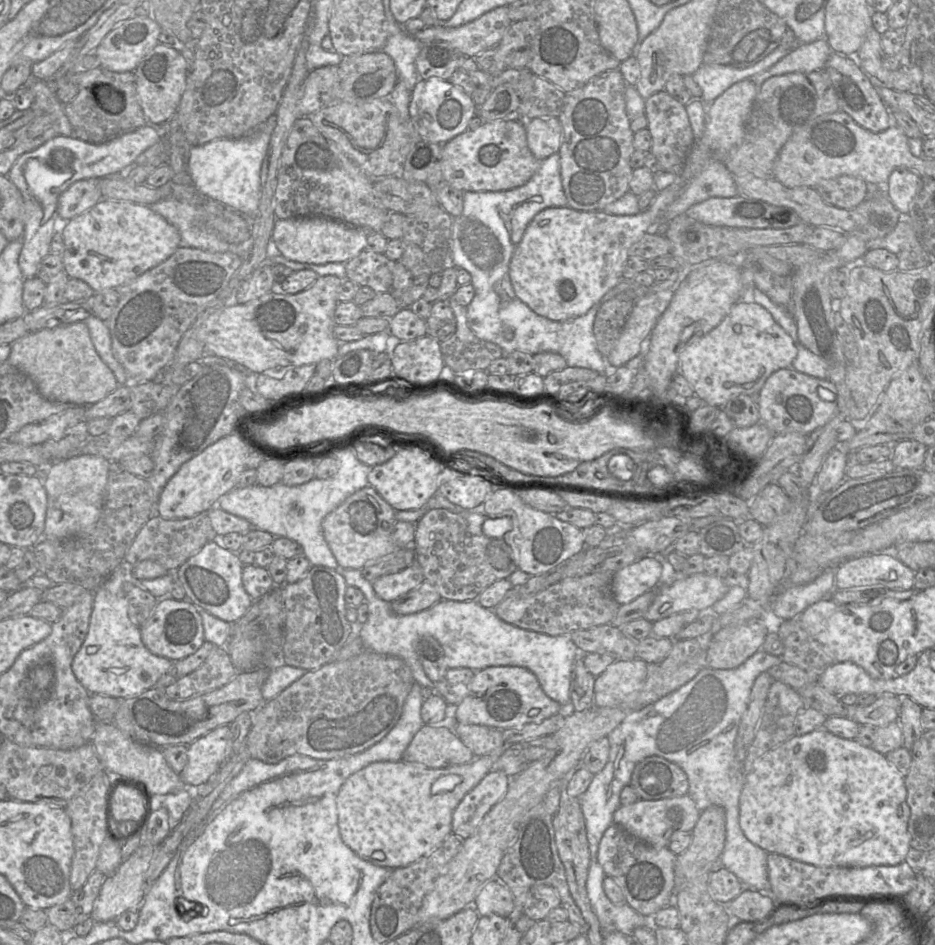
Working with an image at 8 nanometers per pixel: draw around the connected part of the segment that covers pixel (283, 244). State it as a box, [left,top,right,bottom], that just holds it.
[272,216,368,263]

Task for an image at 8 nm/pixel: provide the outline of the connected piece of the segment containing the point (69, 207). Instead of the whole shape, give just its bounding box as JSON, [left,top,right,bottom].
[57,178,103,221]

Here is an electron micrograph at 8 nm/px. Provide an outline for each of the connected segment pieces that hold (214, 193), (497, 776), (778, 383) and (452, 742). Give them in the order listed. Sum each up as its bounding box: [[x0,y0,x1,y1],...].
[[186,115,275,221],[452,771,510,839],[759,367,838,435],[402,724,474,768]]

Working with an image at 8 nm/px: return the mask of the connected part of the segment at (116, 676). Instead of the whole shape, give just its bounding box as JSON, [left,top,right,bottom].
[71,562,173,698]

